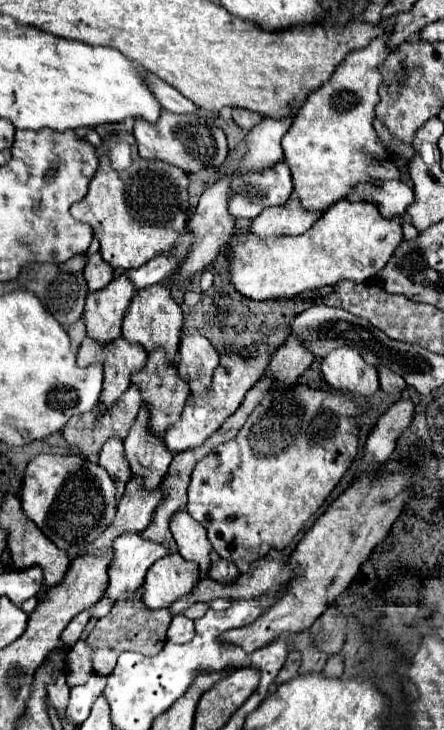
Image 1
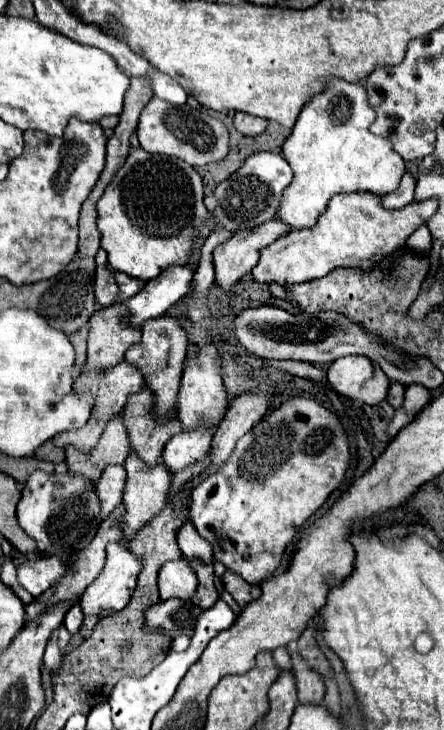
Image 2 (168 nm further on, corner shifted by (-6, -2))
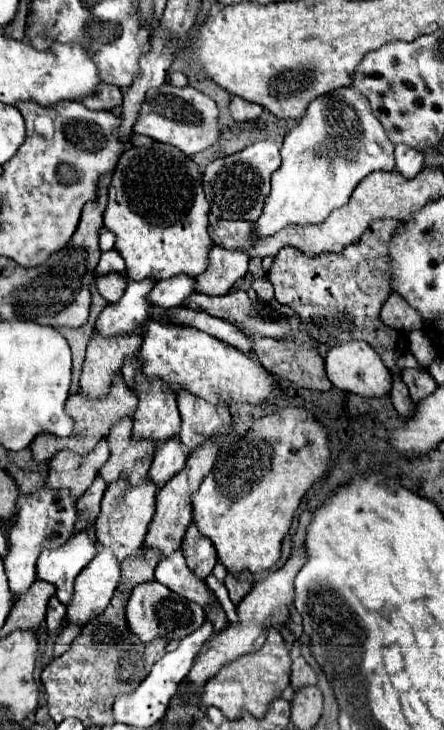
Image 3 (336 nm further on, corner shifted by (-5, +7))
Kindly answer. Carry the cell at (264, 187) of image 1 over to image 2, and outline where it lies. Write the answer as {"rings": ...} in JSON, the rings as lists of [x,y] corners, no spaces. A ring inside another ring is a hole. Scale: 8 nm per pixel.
{"rings":[[[257,152],[249,156],[233,176],[223,180],[215,188],[215,198],[217,198],[215,216],[221,220],[221,226],[227,230],[255,228],[275,218],[281,204],[281,194],[291,184],[291,180],[293,180],[293,172],[281,154]]]}

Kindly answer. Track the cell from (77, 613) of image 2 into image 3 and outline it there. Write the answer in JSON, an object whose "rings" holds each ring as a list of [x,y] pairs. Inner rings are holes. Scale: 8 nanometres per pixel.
{"rings":[[[88,531],[74,533],[68,543],[58,549],[46,549],[38,557],[38,579],[56,587],[56,597],[66,605],[72,597],[76,575],[94,559],[96,541]]]}

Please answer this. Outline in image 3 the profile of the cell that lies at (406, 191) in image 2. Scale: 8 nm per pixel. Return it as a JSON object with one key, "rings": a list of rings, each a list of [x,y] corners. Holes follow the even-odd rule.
{"rings":[[[396,145],[396,169],[404,175],[404,177],[414,177],[422,171],[424,167],[424,153],[414,149],[414,147],[406,147],[406,145]]]}

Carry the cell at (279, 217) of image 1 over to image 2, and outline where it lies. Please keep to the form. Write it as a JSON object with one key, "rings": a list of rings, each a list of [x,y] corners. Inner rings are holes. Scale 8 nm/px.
{"rings":[[[277,218],[261,224],[259,228],[235,232],[229,240],[213,250],[215,282],[223,290],[229,290],[257,264],[259,250],[267,244],[273,244],[275,240],[279,240],[279,236],[285,236],[287,232],[291,232],[291,226],[283,224]]]}

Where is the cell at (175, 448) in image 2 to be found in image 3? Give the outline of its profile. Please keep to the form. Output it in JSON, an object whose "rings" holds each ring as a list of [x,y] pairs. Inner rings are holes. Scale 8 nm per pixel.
{"rings":[[[168,439],[154,451],[154,461],[148,471],[148,479],[162,487],[170,481],[186,463],[186,453],[182,451],[182,443],[178,439]]]}

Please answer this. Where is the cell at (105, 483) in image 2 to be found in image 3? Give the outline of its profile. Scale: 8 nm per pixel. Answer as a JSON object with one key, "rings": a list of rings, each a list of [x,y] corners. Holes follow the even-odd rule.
{"rings":[[[96,477],[94,483],[88,487],[88,491],[76,501],[76,509],[78,509],[78,519],[74,523],[74,529],[76,531],[88,529],[88,527],[92,527],[96,523],[96,517],[100,513],[100,501],[102,501],[104,491],[106,491],[104,479]]]}

